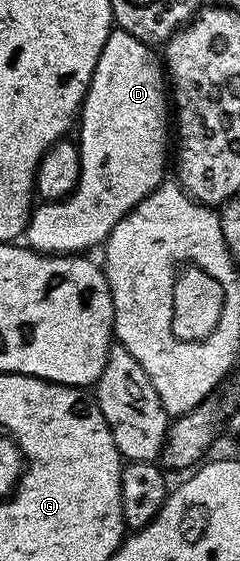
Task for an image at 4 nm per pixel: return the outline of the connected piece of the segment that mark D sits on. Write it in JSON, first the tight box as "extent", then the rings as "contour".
{"extent":[24,29,172,255],"contour":[[[121,29],[111,30],[108,41],[104,41],[104,49],[100,53],[100,57],[96,61],[96,69],[90,78],[90,85],[86,88],[86,98],[82,100],[82,110],[80,112],[80,127],[82,123],[82,139],[77,140],[78,152],[82,158],[82,172],[80,173],[80,181],[76,185],[76,189],[65,199],[57,203],[43,202],[42,207],[35,206],[30,213],[30,220],[26,223],[24,232],[25,242],[31,251],[40,251],[43,255],[72,255],[75,253],[86,253],[89,247],[101,248],[105,244],[106,239],[112,233],[112,229],[116,229],[123,217],[128,214],[136,205],[140,205],[140,201],[144,201],[144,197],[148,197],[154,192],[158,186],[167,178],[166,175],[166,126],[171,126],[172,115],[168,110],[168,79],[164,74],[164,63],[151,44],[140,41],[136,37],[132,37],[132,33]]]}

